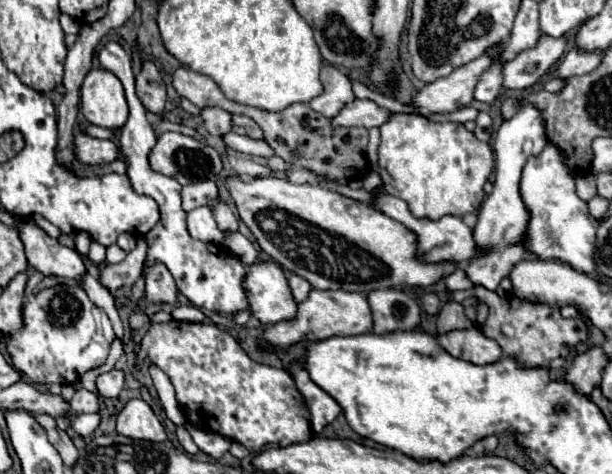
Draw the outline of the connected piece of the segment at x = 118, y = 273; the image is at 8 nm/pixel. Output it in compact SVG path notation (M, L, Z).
M140 237L136 243L136 249L132 249L122 263L116 263L116 265L108 263L100 269L102 287L114 293L124 285L132 285L144 269L144 257L146 257L146 241Z

